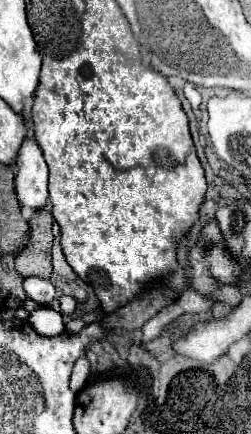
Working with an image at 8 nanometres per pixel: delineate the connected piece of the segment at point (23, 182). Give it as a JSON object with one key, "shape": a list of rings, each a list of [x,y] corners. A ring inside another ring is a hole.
{"shape":[[[30,137],[24,141],[16,161],[16,193],[24,207],[34,211],[46,209],[48,205],[48,165],[42,157],[38,143]]]}

